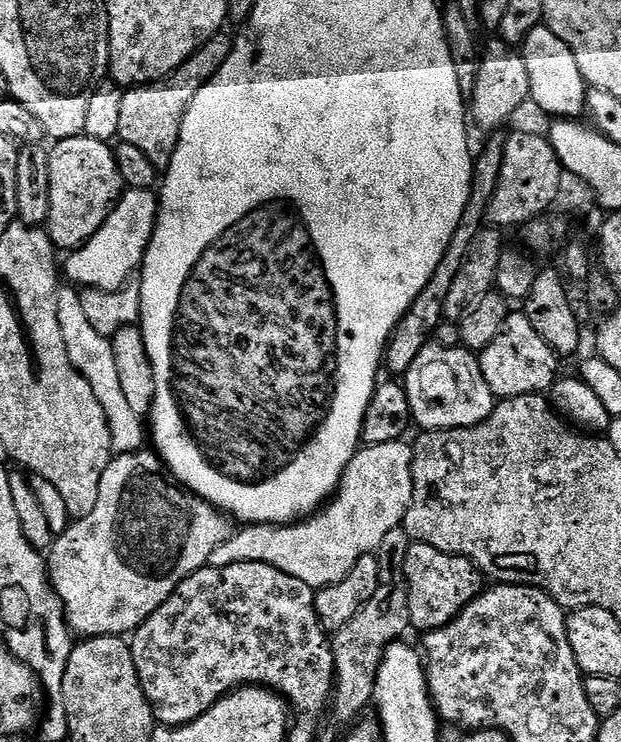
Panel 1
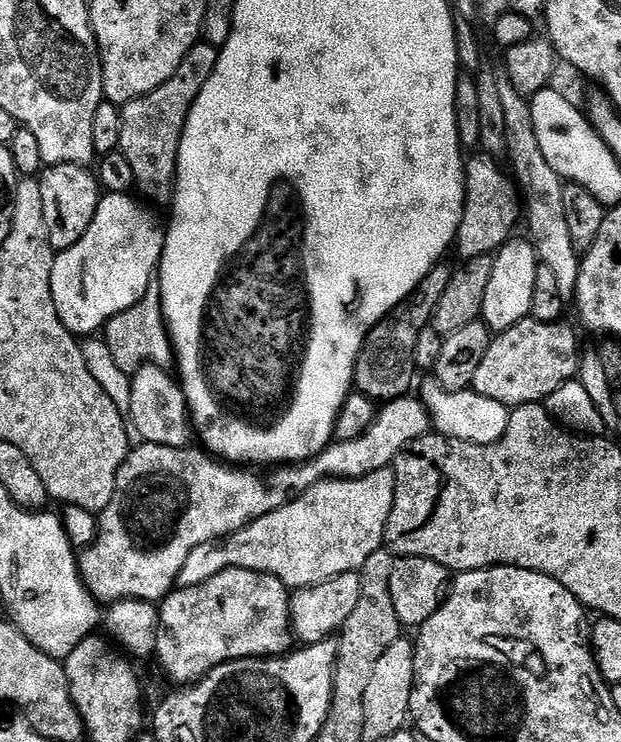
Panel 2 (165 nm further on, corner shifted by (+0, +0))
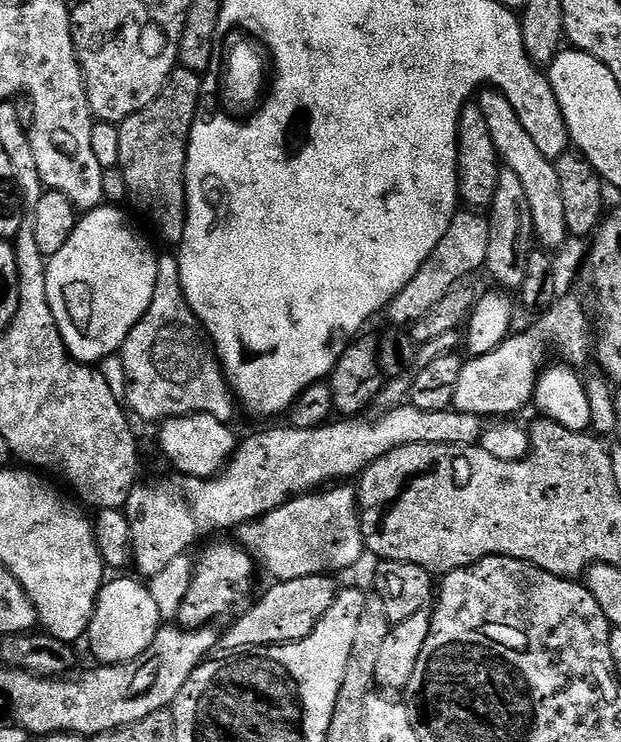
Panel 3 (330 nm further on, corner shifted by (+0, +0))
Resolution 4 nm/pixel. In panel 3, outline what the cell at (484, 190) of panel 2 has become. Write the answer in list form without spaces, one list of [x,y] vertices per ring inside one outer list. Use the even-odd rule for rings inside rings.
[[[457,211],[442,242],[438,242],[438,246],[430,254],[430,258],[426,258],[426,262],[422,262],[418,274],[414,274],[414,278],[410,278],[410,282],[406,282],[403,290],[388,303],[386,315],[388,315],[389,322],[392,323],[389,325],[411,326],[416,324],[418,318],[422,318],[422,314],[427,314],[450,291],[450,286],[454,286],[454,282],[458,282],[458,278],[466,278],[476,274],[478,270],[481,271],[486,262],[486,246],[489,245],[489,242],[488,222],[479,211]]]

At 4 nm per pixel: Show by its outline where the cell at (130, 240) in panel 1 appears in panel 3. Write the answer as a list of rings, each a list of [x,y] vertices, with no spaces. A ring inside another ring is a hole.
[[[101,206],[85,211],[83,215],[77,219],[74,234],[70,234],[70,238],[66,242],[66,246],[62,246],[62,250],[58,250],[58,254],[54,254],[48,261],[48,273],[46,274],[46,294],[50,298],[50,310],[54,322],[58,326],[58,330],[62,334],[62,342],[66,346],[66,350],[79,364],[99,365],[101,360],[105,360],[107,356],[115,356],[119,353],[120,347],[126,342],[126,338],[130,334],[130,330],[134,330],[134,326],[138,326],[138,322],[142,318],[142,314],[146,314],[146,310],[150,306],[150,298],[154,298],[154,286],[158,278],[158,266],[160,265],[157,253],[152,253],[148,249],[148,244],[144,240],[136,237],[134,229],[128,225],[128,220],[119,212],[121,210],[116,206]]]

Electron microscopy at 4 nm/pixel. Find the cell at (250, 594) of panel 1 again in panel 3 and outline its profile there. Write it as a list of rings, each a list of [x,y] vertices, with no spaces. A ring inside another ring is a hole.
[[[239,543],[210,545],[201,554],[200,560],[198,556],[190,590],[176,615],[179,627],[207,628],[213,622],[220,622],[216,620],[222,619],[227,612],[235,613],[249,599],[247,596],[252,592],[256,572],[258,573],[257,561],[252,553]]]

